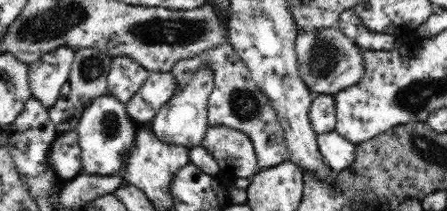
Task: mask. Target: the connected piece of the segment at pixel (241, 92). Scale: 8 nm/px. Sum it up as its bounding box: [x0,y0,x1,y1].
[171,41,288,169]

